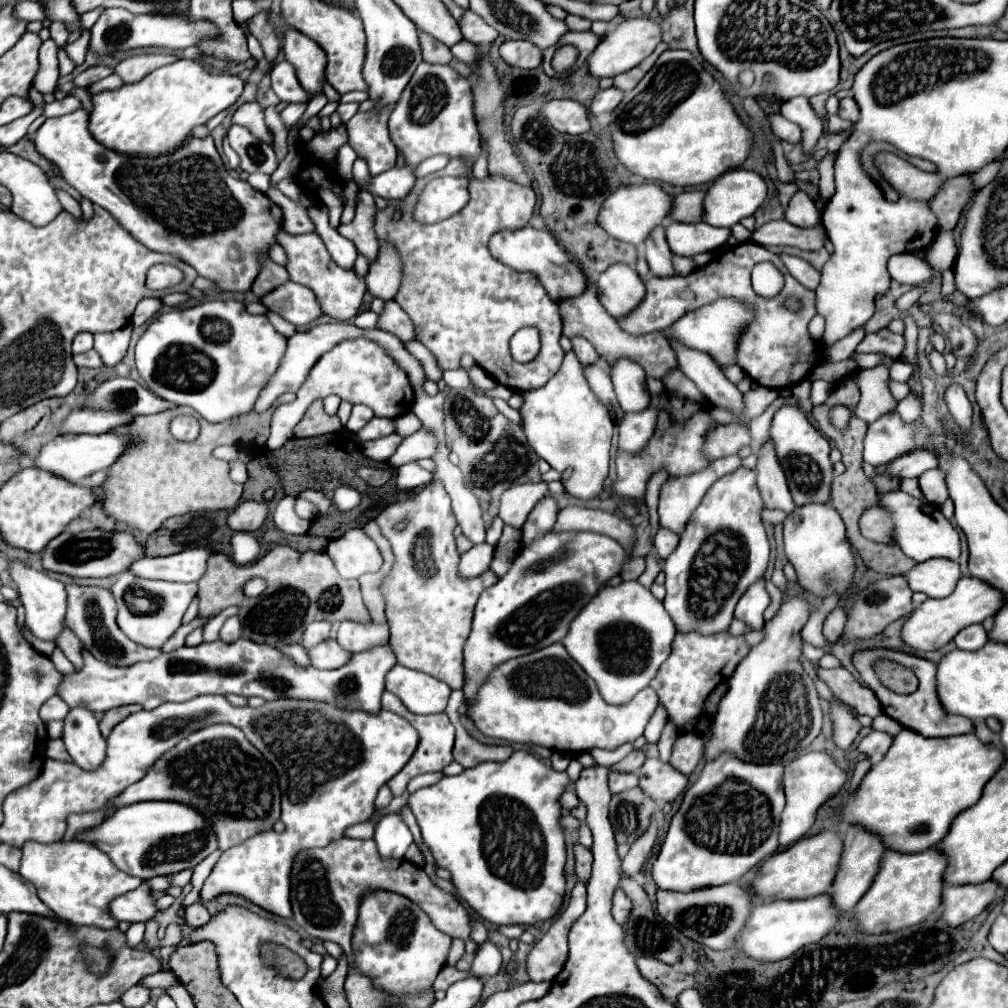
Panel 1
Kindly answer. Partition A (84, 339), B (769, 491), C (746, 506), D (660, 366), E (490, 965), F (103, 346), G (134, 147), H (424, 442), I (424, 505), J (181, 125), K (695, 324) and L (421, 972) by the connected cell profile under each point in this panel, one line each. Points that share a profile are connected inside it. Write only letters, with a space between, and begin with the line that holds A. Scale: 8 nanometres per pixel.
A
B
C
D
E
F
G J
H
I
K
L

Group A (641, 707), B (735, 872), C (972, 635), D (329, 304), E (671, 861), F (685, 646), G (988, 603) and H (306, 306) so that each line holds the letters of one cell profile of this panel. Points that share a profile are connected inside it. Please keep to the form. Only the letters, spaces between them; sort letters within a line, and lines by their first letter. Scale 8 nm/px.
A
B E
C
D
F
G
H

